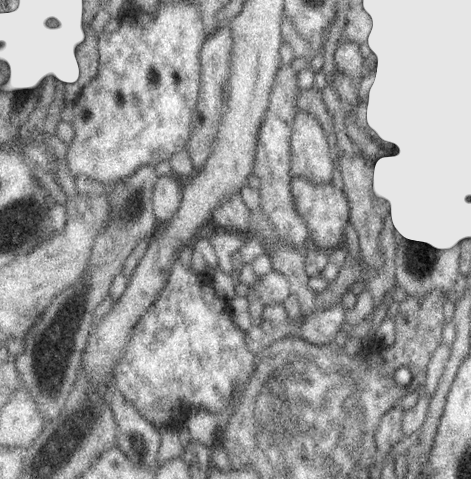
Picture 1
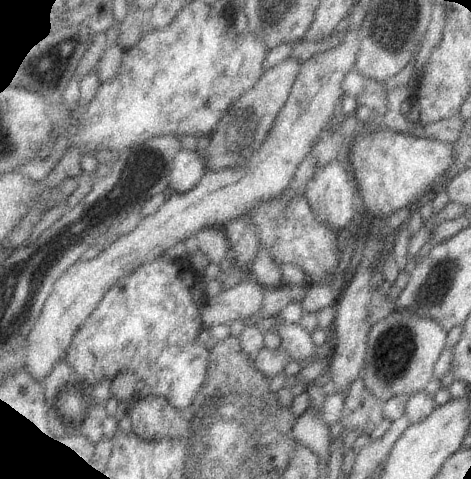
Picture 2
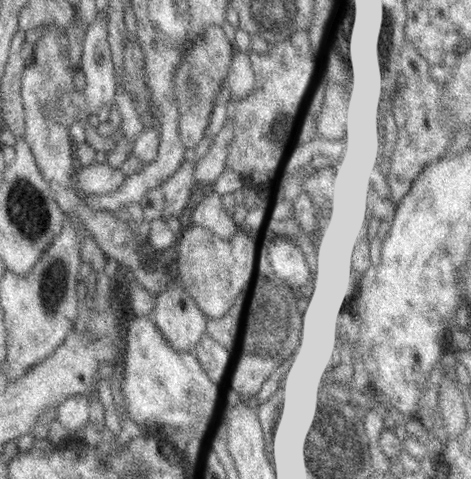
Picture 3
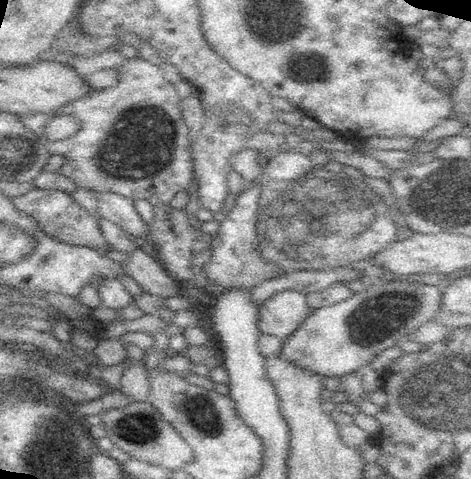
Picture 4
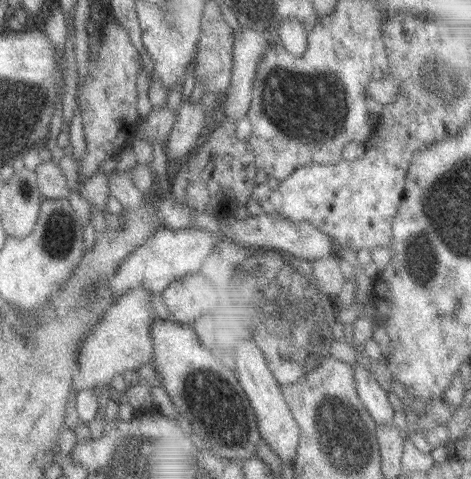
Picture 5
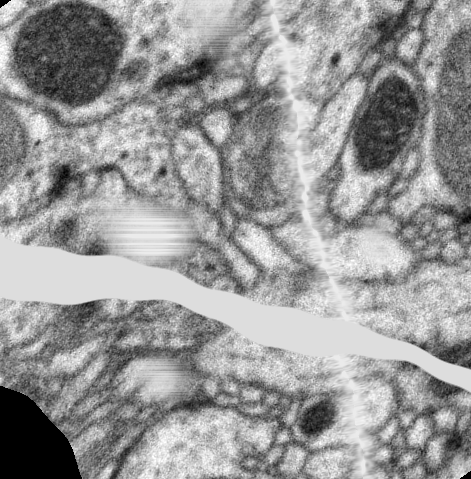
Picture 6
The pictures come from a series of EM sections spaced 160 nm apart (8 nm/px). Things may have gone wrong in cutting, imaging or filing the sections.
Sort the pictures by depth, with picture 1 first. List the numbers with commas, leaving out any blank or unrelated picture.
1, 2, 3, 4, 5, 6

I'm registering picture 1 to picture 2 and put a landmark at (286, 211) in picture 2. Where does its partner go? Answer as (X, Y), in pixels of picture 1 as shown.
(272, 194)

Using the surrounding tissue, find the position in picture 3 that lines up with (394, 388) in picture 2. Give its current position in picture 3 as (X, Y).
(15, 204)

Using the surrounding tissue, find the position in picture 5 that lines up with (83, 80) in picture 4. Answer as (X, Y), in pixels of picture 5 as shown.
(348, 50)

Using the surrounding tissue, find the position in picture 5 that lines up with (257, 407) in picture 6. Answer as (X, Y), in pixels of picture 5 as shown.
(102, 174)

